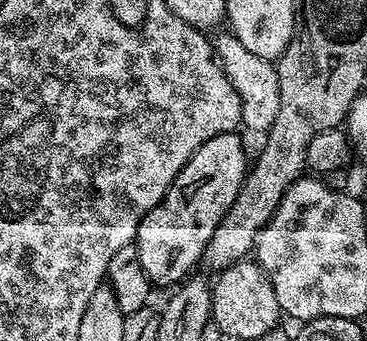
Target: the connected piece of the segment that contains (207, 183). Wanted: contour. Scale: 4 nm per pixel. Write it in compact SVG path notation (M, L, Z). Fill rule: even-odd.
M223 132L198 146L158 206L142 218L134 243L138 262L153 285L179 285L191 273L188 271L201 263L218 222L238 198L238 190L248 175L250 156L244 153L244 144L238 137L236 132Z

